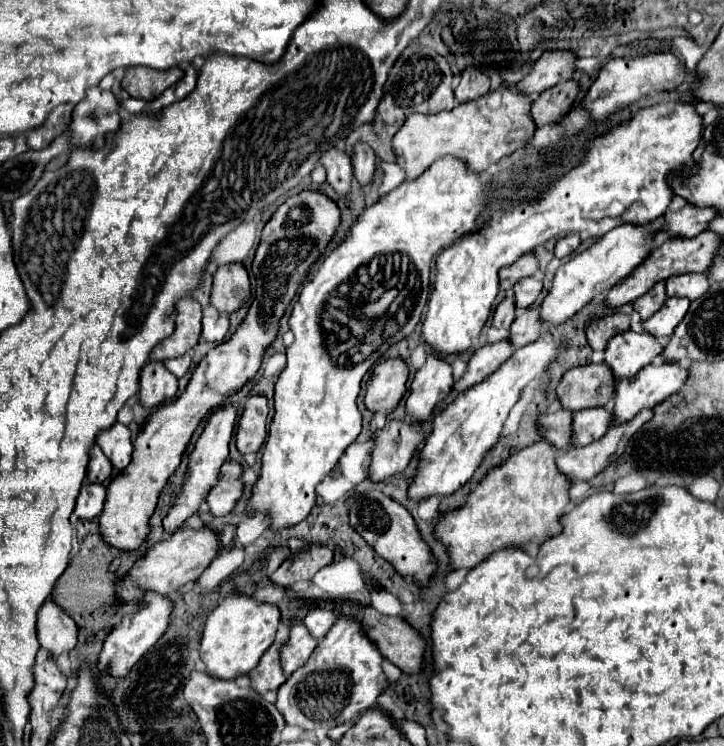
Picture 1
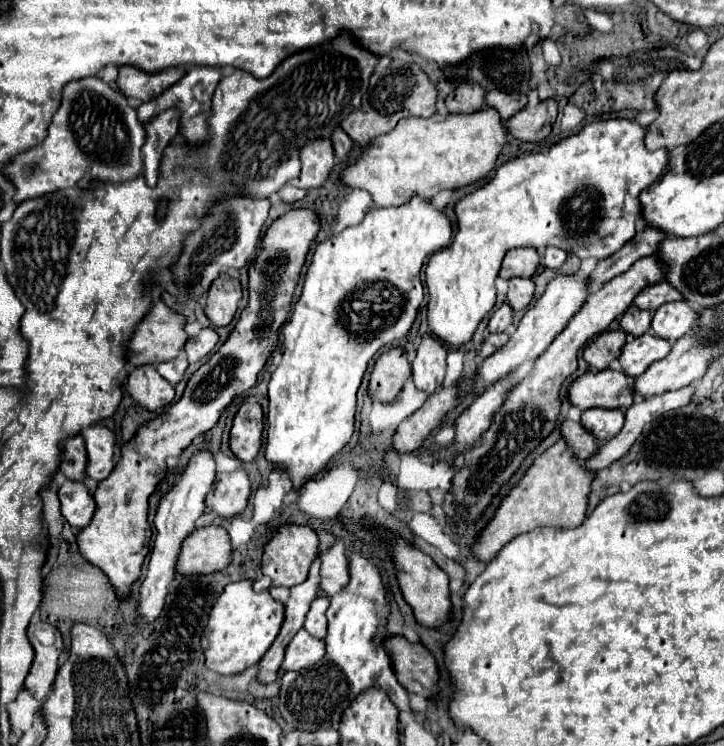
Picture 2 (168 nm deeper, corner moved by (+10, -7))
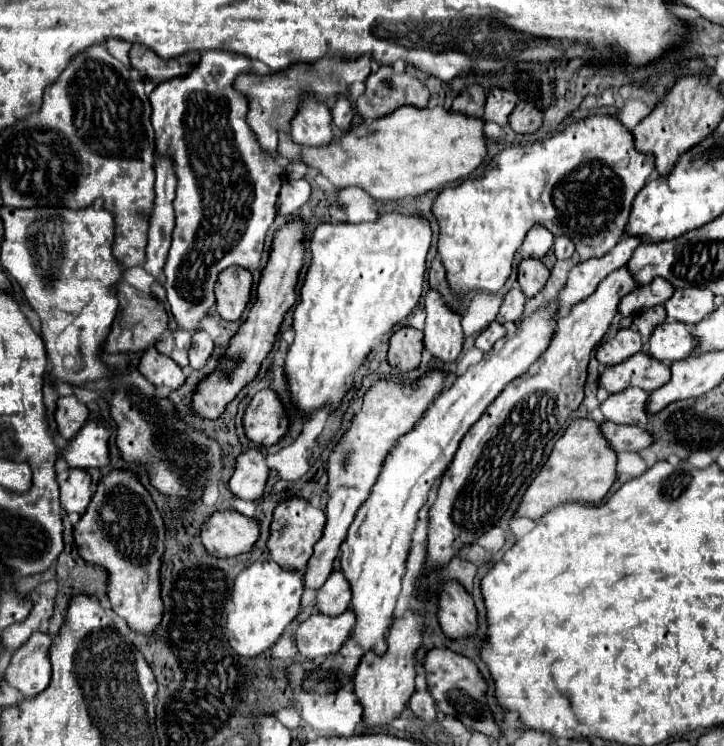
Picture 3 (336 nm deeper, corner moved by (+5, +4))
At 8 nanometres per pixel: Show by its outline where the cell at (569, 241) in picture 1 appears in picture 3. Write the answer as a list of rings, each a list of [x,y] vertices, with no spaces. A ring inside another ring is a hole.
[[[568,237],[554,239],[554,253],[558,259],[570,259],[574,255],[574,243]]]

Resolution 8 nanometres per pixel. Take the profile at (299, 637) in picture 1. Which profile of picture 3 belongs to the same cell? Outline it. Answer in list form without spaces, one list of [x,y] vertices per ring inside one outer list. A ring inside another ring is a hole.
[[[346,609],[342,615],[330,617],[324,613],[312,613],[306,621],[300,623],[296,631],[296,645],[304,657],[328,657],[342,649],[346,637],[350,637],[356,623],[352,609]]]

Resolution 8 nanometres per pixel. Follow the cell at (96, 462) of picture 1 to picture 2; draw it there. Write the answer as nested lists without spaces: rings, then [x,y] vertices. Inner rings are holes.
[[[75,436],[75,438],[65,440],[63,462],[59,470],[65,474],[65,478],[81,482],[85,478],[85,468],[87,468],[87,450],[83,446],[83,438]]]

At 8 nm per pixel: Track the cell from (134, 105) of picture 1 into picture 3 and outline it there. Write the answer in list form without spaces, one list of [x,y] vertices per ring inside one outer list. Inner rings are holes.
[[[208,51],[202,55],[198,67],[186,77],[164,81],[150,93],[152,125],[156,129],[156,153],[172,159],[178,179],[174,199],[176,227],[164,267],[164,289],[176,323],[186,331],[198,331],[200,321],[216,305],[214,285],[222,269],[230,265],[256,265],[260,261],[266,233],[276,217],[274,203],[284,179],[284,167],[260,147],[254,131],[246,123],[248,97],[234,89],[238,73],[254,73],[254,67],[246,55]]]

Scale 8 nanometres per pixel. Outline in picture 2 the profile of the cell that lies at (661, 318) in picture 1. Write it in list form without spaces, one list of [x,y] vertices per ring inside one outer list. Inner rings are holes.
[[[667,302],[663,306],[659,306],[653,312],[653,320],[651,320],[651,330],[655,336],[659,338],[681,338],[685,332],[691,330],[693,322],[697,318],[697,312],[685,302]]]

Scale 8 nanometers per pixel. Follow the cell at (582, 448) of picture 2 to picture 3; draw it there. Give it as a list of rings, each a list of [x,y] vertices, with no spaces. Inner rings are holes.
[[[602,421],[602,433],[616,453],[640,451],[652,445],[652,435],[636,425],[618,425],[612,421]]]

